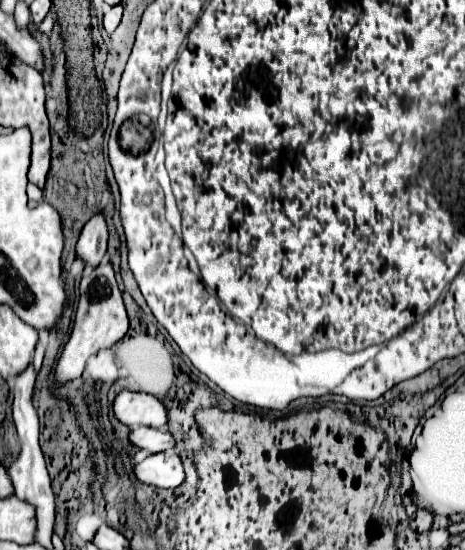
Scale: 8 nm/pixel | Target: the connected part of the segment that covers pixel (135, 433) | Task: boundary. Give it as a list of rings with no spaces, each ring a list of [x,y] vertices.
[[[132,428],[128,434],[128,442],[134,448],[140,450],[148,450],[148,452],[162,452],[168,448],[174,448],[174,438],[170,438],[170,432],[162,432],[162,430],[154,430],[154,428]]]

